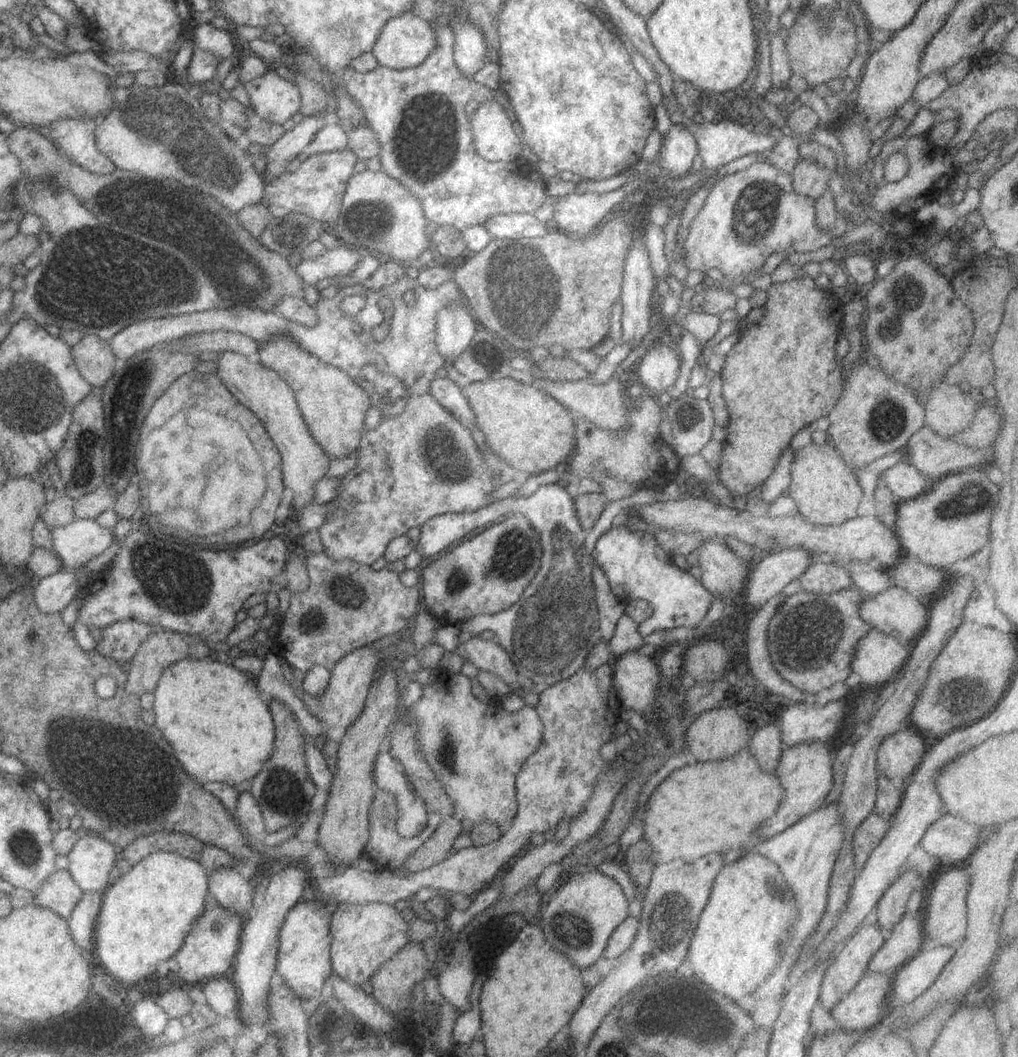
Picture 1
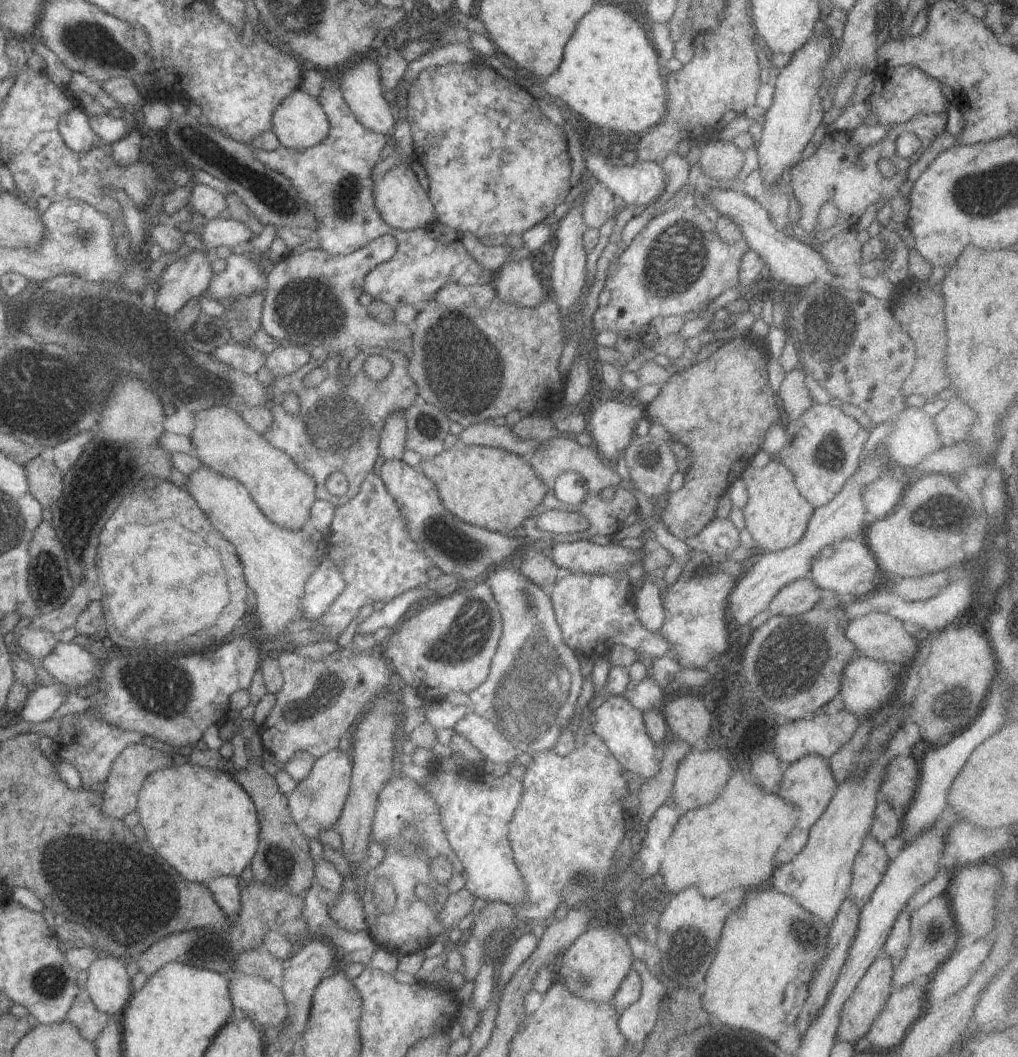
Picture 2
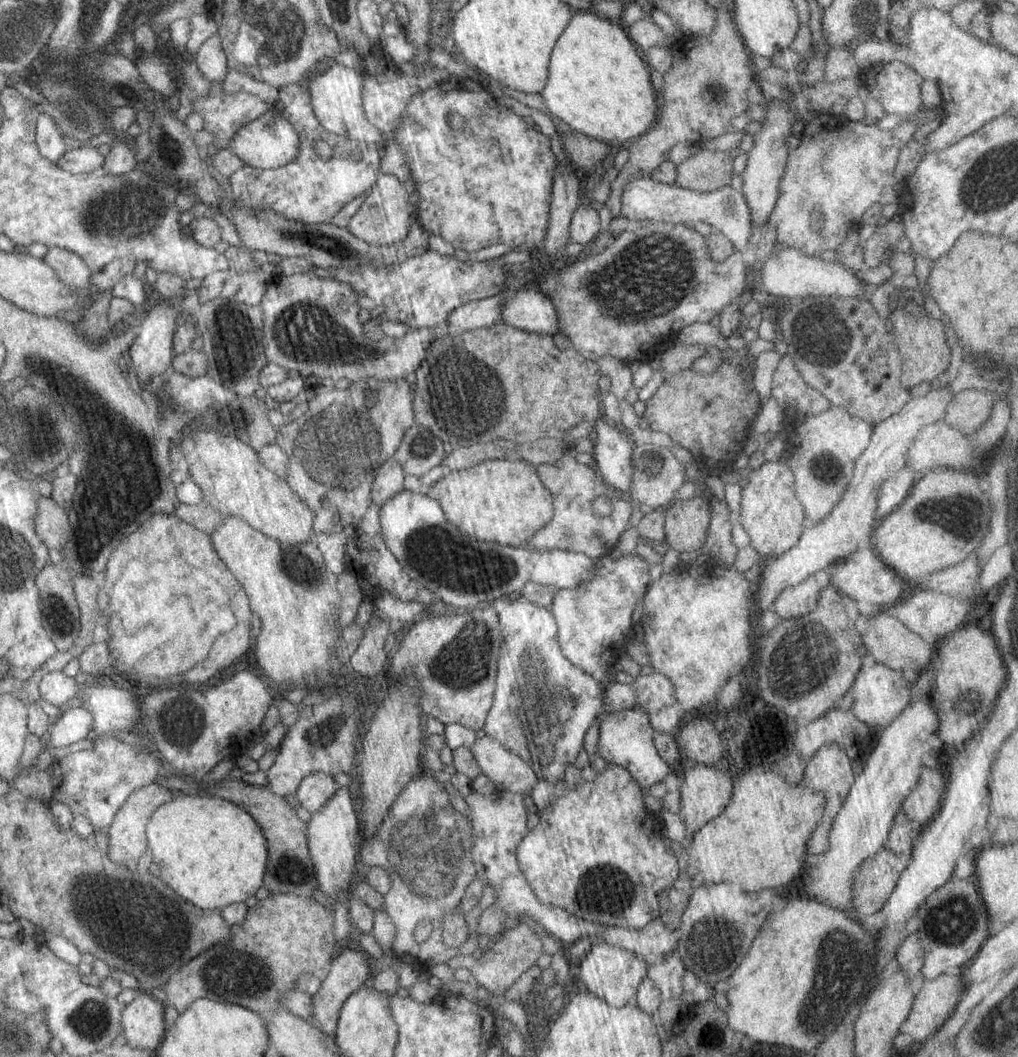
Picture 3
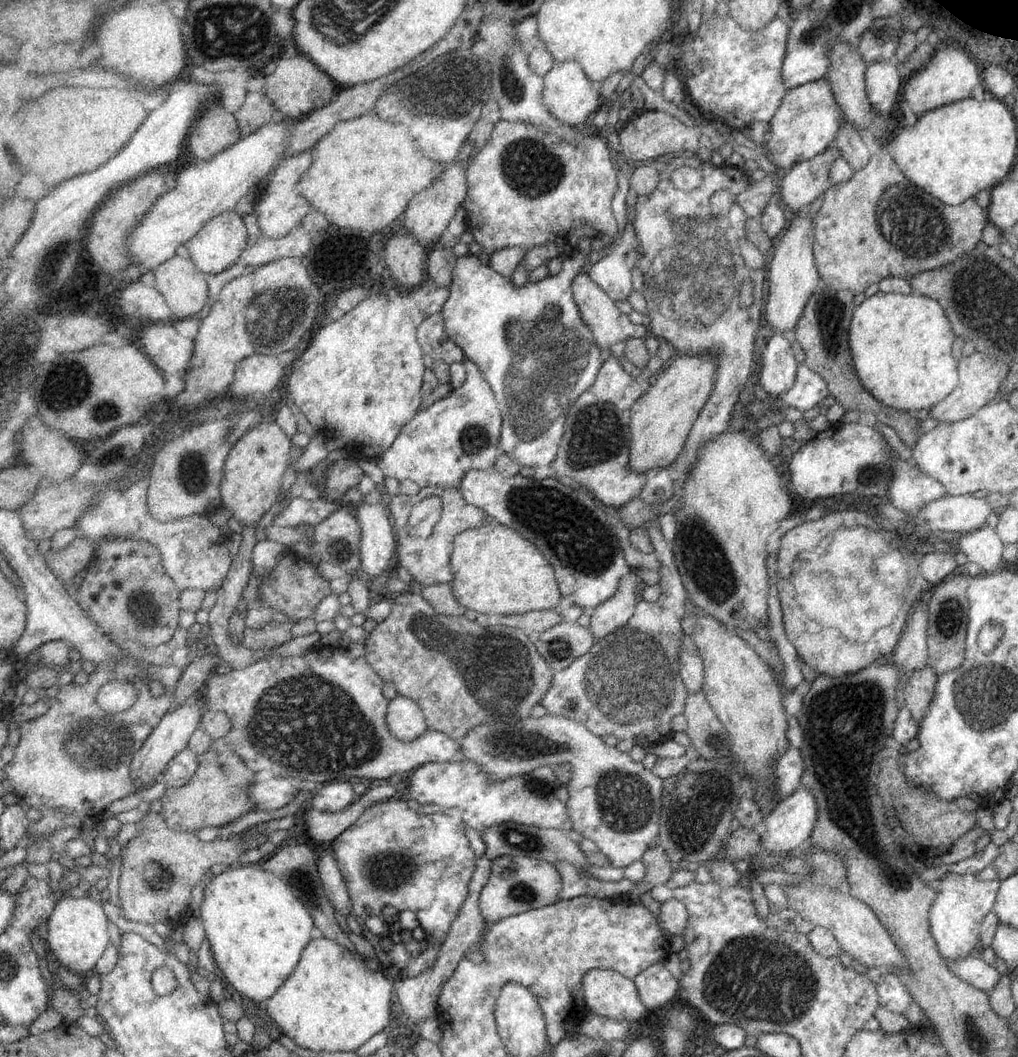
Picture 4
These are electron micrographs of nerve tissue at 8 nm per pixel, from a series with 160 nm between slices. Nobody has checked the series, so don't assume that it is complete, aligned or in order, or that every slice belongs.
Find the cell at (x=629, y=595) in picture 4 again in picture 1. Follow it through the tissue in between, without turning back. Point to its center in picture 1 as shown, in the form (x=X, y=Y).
(x=455, y=328)

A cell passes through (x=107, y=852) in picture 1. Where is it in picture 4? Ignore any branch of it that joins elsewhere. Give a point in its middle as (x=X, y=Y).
(x=1009, y=200)

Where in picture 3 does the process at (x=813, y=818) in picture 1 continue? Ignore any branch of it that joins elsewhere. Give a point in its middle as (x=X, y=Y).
(x=893, y=769)

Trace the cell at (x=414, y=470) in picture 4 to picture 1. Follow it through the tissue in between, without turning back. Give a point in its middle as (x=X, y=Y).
(x=637, y=567)

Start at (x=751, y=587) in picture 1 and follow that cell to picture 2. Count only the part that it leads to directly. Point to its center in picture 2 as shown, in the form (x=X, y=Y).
(x=843, y=519)

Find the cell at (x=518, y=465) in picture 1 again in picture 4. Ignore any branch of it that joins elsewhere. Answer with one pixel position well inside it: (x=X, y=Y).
(x=495, y=570)

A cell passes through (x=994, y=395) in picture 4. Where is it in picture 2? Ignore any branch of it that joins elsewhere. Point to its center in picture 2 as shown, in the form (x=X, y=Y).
(x=123, y=786)

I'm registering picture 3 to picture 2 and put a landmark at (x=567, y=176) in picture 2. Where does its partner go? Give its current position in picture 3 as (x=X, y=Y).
(x=553, y=189)

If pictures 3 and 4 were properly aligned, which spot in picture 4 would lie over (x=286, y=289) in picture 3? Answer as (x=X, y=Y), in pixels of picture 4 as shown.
(x=628, y=847)

